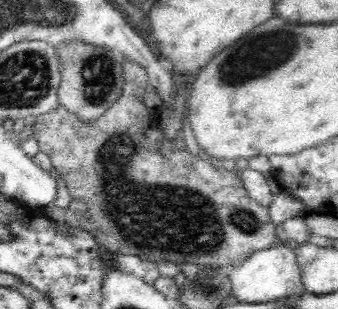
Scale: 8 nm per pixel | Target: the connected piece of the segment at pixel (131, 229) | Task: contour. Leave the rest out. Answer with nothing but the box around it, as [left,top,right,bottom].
[32,92,277,270]

